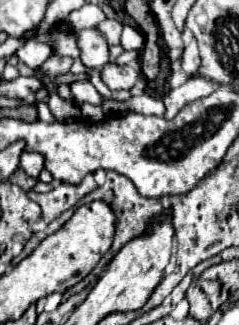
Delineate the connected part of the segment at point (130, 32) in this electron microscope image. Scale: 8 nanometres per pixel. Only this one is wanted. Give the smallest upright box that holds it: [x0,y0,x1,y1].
[121,25,143,51]

